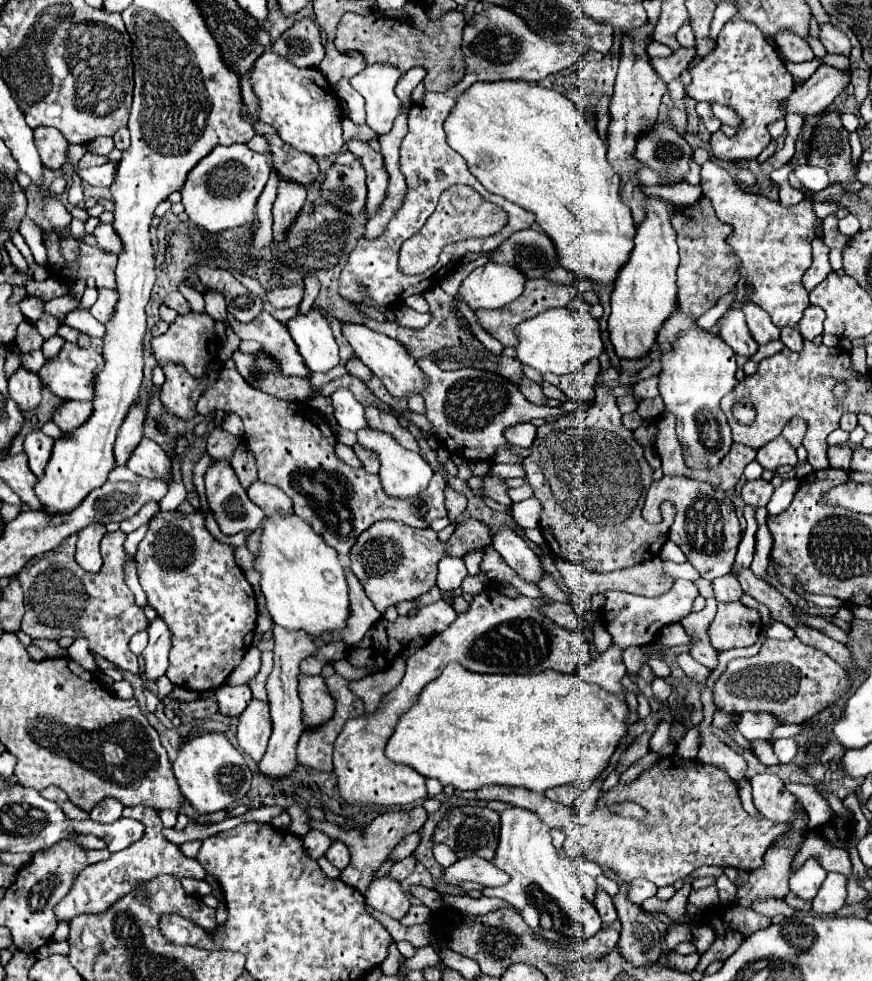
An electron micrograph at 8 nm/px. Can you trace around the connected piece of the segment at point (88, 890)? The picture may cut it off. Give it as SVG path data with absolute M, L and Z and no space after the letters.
M129 806L129 808L123 808L123 816L141 820L145 824L145 836L139 842L131 844L131 848L111 854L109 860L85 868L79 874L79 878L75 880L75 886L71 888L71 892L55 906L55 916L59 922L71 922L75 916L81 916L81 914L105 912L107 908L111 908L111 904L121 900L127 892L135 890L137 886L141 886L161 874L169 874L175 878L191 876L197 880L203 880L207 876L207 872L203 870L203 866L197 860L183 856L179 852L179 846L169 842L161 834L163 822L159 820L159 810L147 808L147 806Z

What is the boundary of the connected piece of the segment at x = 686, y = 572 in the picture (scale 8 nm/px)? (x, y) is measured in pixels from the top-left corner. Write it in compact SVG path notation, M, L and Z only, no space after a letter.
M663 560L663 572L667 572L667 574L669 574L671 578L675 578L675 580L679 580L679 578L687 578L687 580L691 580L691 582L699 580L699 572L697 572L695 568L691 568L689 562L685 562L685 564L675 564L675 562L671 562L671 560Z

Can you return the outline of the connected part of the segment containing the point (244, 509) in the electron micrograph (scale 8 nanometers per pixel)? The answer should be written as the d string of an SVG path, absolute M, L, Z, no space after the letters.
M219 460L219 462L213 462L207 472L205 472L205 492L207 492L207 502L209 502L209 508L213 510L213 516L221 528L223 534L227 536L233 536L241 530L255 530L265 514L263 510L259 510L249 498L247 498L247 492L241 488L229 460Z

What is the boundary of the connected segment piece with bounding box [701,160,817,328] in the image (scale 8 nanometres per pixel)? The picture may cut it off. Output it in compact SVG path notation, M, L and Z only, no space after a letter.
M713 160L701 167L701 180L703 194L713 202L719 220L733 228L727 244L739 258L739 276L743 276L745 284L753 288L749 300L767 310L777 328L797 326L803 312L811 306L809 292L801 284L801 278L811 266L811 242L815 238L817 222L813 202L803 198L797 206L785 208L763 194L745 192L739 182L735 182L735 178Z

